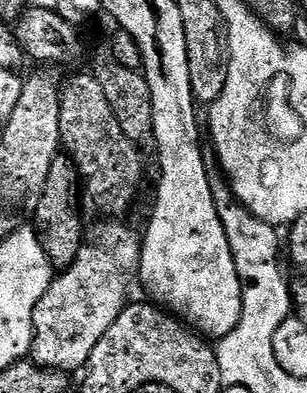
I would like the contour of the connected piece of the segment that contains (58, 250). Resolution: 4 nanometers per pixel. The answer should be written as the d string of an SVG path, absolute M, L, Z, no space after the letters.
M58 154L55 162L51 162L47 186L43 186L43 198L39 198L39 206L31 221L31 227L37 233L50 264L57 270L69 268L75 258L79 258L79 250L87 243L85 228L81 225L82 184L81 173L78 172L73 157Z

